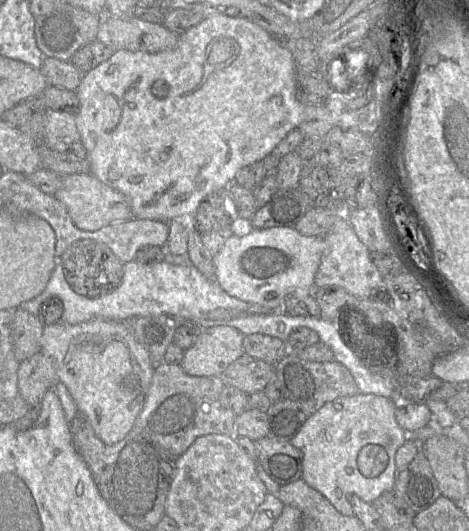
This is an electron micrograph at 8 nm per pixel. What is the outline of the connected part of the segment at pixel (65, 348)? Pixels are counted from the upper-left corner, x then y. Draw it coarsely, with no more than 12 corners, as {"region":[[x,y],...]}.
{"region":[[124,322],[44,326],[77,410],[107,445],[131,431],[155,367]]}

